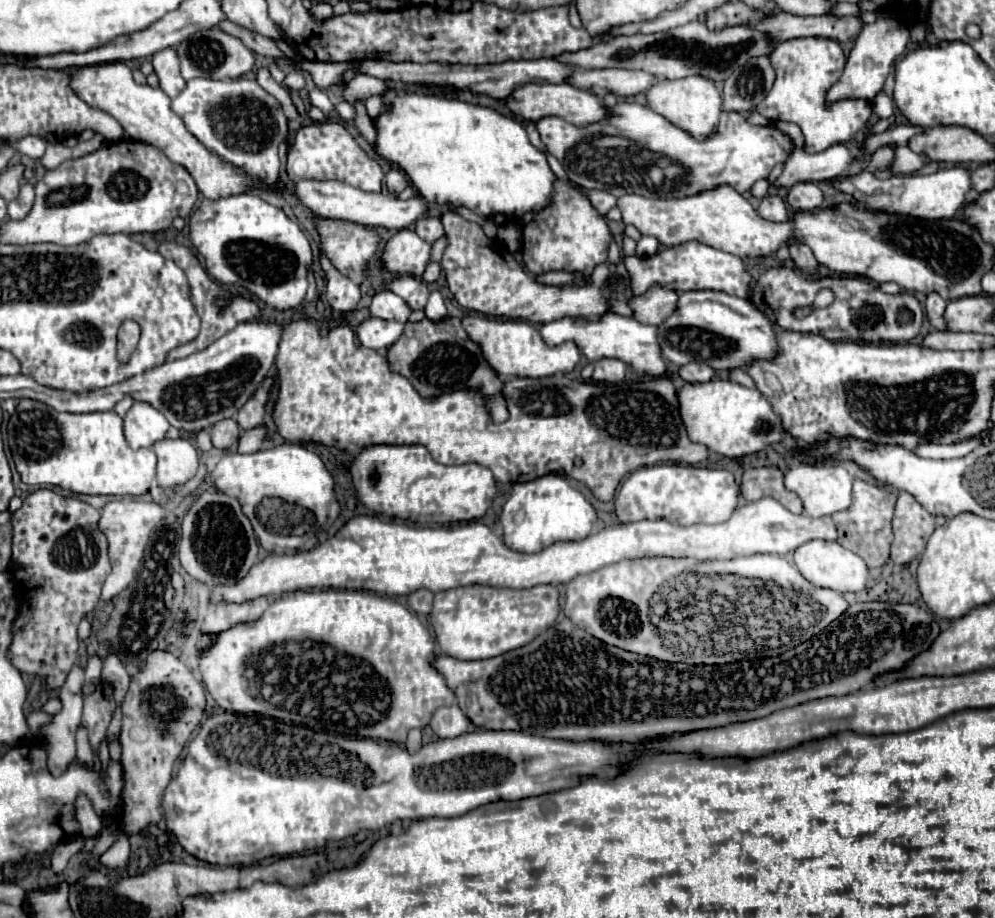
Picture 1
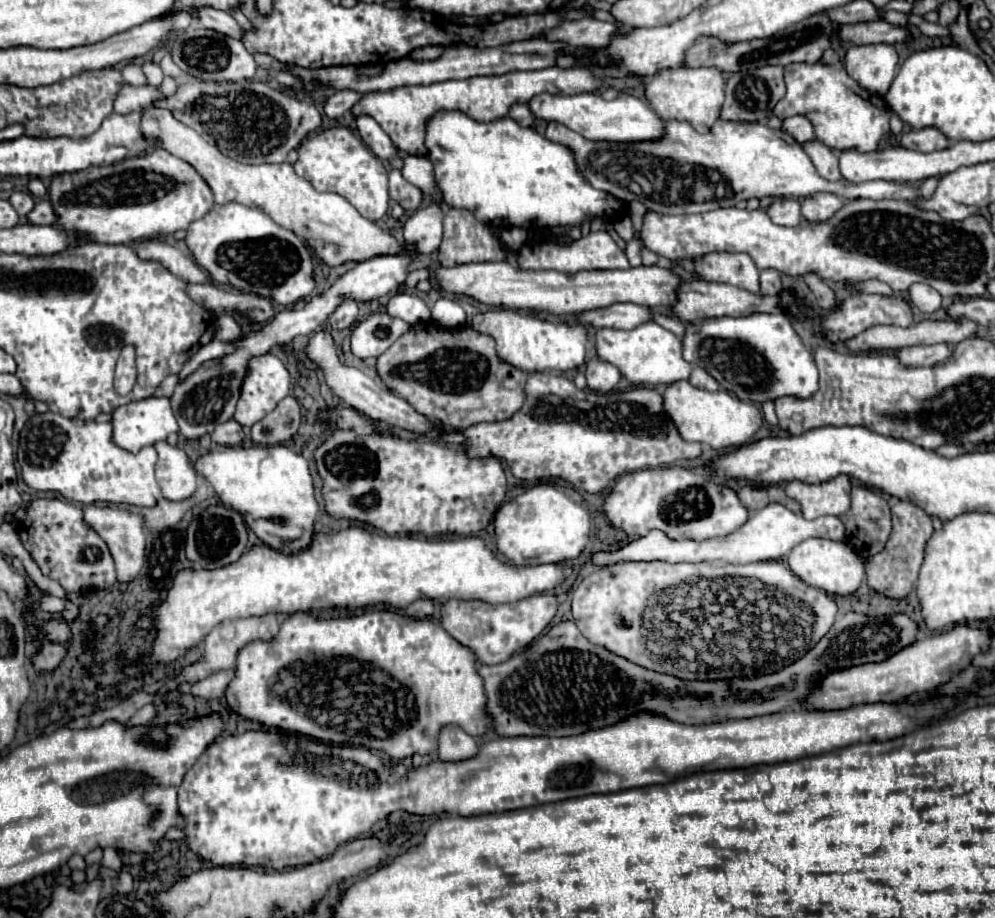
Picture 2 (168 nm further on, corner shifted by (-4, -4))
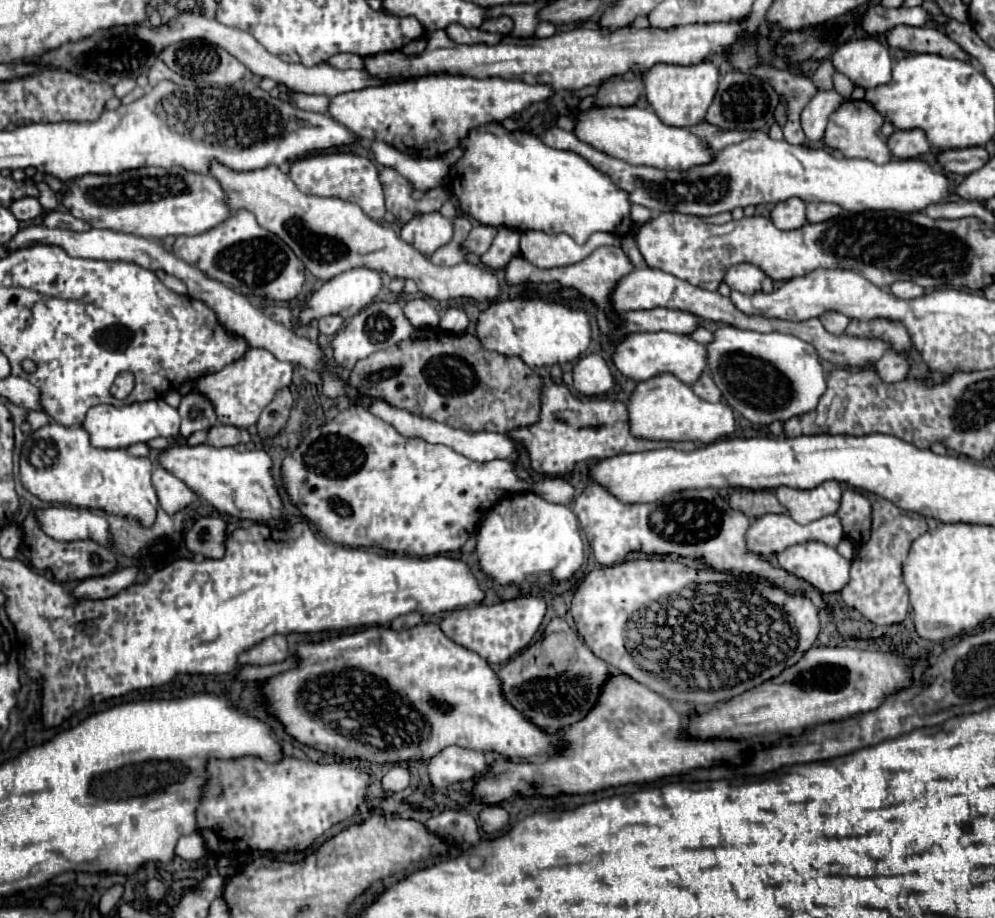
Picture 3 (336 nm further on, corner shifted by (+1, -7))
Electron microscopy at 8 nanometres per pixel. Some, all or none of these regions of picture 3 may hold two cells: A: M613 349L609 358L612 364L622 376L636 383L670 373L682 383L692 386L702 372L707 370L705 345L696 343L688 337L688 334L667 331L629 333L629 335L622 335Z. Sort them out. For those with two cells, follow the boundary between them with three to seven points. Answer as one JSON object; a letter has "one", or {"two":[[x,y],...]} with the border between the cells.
{"A":"one"}

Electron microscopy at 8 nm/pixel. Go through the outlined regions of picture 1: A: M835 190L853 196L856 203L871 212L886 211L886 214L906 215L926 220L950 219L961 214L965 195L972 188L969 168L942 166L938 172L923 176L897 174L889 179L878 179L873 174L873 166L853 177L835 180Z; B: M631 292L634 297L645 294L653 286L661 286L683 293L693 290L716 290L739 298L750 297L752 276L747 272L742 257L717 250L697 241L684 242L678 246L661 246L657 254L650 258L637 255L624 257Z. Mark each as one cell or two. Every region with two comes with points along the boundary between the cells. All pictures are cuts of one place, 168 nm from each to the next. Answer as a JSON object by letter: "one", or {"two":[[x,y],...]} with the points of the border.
{"A":"one","B":"one"}

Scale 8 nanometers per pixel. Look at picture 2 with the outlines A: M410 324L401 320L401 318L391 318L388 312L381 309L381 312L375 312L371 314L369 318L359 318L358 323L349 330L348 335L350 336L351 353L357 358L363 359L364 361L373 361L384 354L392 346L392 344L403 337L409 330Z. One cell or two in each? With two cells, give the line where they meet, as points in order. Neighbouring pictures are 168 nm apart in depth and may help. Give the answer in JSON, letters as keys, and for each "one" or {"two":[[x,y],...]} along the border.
{"A":"one"}

